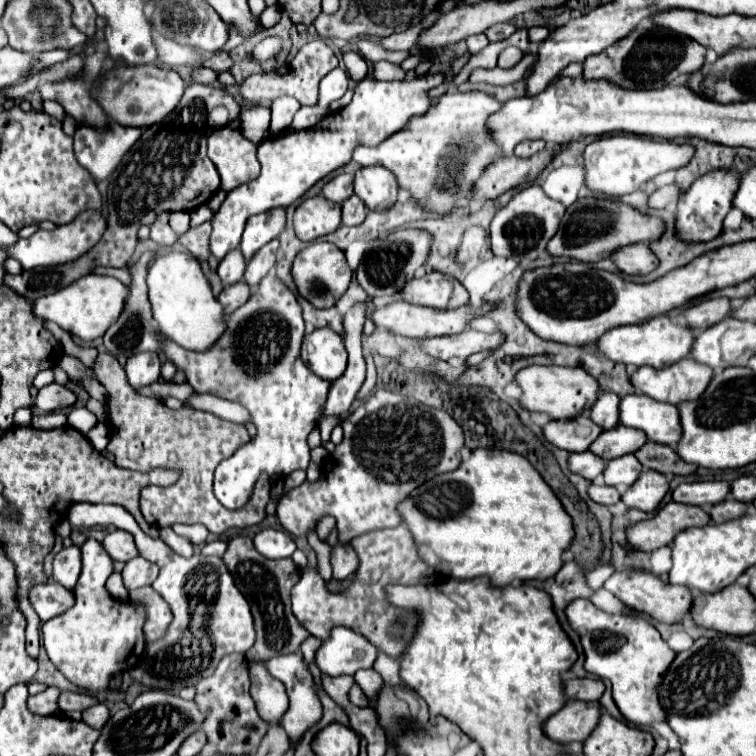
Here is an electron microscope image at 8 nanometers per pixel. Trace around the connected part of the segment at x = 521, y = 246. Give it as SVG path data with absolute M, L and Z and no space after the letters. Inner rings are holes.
M532 184L530 188L520 190L504 208L498 210L490 224L492 234L492 252L496 256L514 258L518 262L522 260L536 260L542 252L546 252L548 240L556 234L556 228L564 216L566 208L544 194L544 190L538 184Z

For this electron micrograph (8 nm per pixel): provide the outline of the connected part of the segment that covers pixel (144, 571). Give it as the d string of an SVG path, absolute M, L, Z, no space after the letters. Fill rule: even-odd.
M142 556L132 558L126 562L124 570L122 570L122 578L124 578L124 586L128 590L136 590L142 586L150 586L158 576L158 568L156 564L144 560Z

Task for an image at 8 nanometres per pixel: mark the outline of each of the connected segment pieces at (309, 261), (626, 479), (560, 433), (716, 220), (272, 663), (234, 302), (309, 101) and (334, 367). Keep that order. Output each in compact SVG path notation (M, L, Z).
M314 242L296 256L294 266L292 266L292 276L298 286L298 292L310 304L314 304L316 308L330 308L346 292L352 278L352 270L346 264L346 256L340 248L336 248L330 242Z
M626 454L626 456L620 456L616 460L610 460L602 476L604 476L604 482L608 486L626 488L638 480L640 472L642 472L642 464L636 460L636 456Z
M578 416L572 420L552 420L544 426L544 436L550 444L568 450L568 452L584 452L590 444L600 436L604 428L592 422L588 416Z
M712 170L702 178L698 178L688 188L688 192L680 196L680 202L678 202L676 226L678 226L680 238L690 242L708 242L716 238L722 232L724 216L732 208L732 196L736 196L736 184L740 184L740 172L736 170Z
M300 652L286 654L286 656L274 656L266 662L266 666L268 666L268 672L286 686L288 700L290 700L290 706L294 708L294 714L284 714L280 720L280 726L284 728L284 732L288 732L288 738L292 740L292 748L296 748L296 744L300 742L304 732L308 728L312 728L322 716L322 704L320 704L320 698L316 696L314 678L312 678L308 666L304 664L304 658L300 656Z
M240 280L240 282L232 284L232 286L226 286L220 292L218 300L222 302L224 312L232 314L236 308L240 308L248 300L248 296L250 296L250 288L248 288L248 284L244 284L244 280Z
M314 40L314 42L308 42L306 46L302 46L298 50L296 68L292 68L290 64L284 64L278 70L250 76L240 84L240 96L252 106L272 102L272 100L276 100L280 96L292 96L302 106L316 106L318 104L318 84L336 66L338 66L338 58L334 56L332 48L324 40Z
M318 328L312 334L304 336L302 360L316 376L324 380L340 378L346 368L346 358L348 354L344 348L344 340L334 330Z

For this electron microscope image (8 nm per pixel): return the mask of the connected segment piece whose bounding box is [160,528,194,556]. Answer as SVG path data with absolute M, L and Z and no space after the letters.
M160 528L160 538L178 554L182 556L192 556L194 554L194 544L184 538L184 536L178 536L172 532L172 528Z

